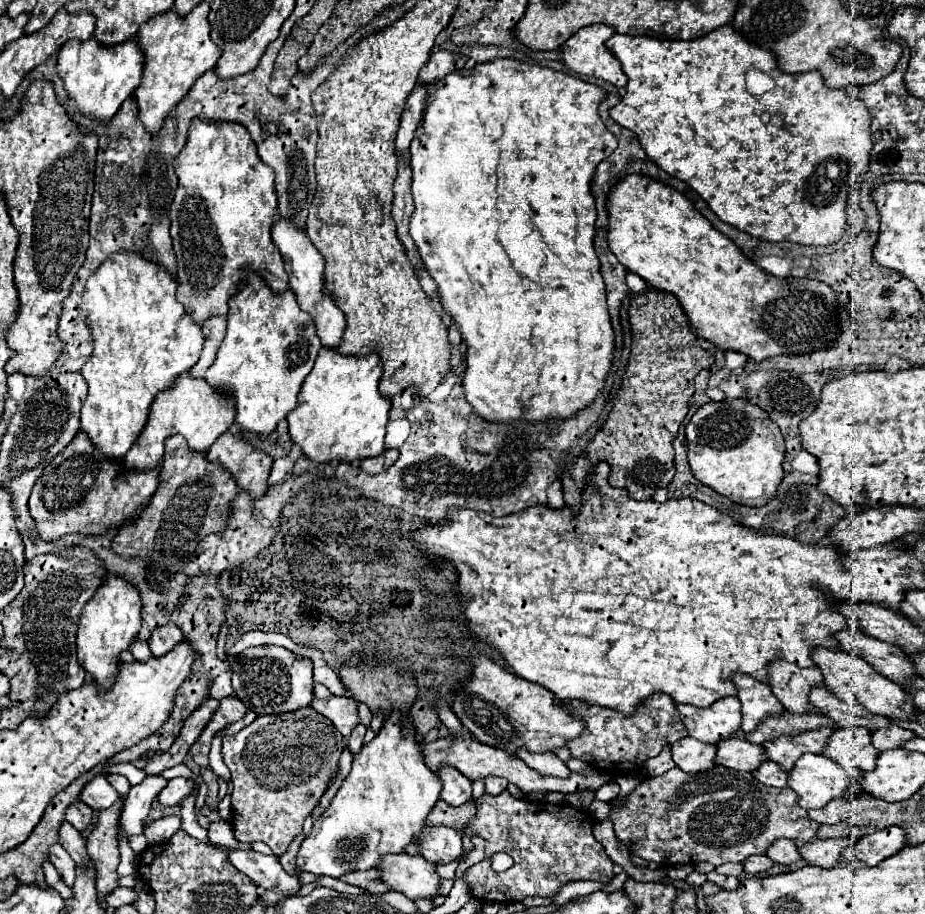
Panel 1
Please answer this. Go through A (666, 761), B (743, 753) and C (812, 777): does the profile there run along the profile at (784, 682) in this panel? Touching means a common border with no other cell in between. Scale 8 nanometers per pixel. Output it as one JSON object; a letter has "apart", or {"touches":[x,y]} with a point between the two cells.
{"A":"apart","B":"apart","C":"apart"}

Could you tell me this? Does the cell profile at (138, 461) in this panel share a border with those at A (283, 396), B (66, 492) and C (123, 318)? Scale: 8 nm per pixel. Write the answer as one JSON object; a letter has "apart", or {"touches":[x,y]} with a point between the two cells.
{"A":{"touches":[211,389]},"B":{"touches":[142,470]},"C":{"touches":[149,413]}}

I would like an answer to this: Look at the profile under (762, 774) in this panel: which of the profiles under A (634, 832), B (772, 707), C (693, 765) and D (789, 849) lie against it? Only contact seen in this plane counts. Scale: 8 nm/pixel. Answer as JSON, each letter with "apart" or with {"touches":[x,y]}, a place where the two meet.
{"A":{"touches":[766,784]},"B":"apart","C":"apart","D":"apart"}

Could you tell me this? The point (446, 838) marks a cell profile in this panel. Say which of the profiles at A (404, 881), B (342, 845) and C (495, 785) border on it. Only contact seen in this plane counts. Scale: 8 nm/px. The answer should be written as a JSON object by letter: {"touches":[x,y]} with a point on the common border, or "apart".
{"A":{"touches":[426,859]},"B":{"touches":[419,834]},"C":"apart"}

